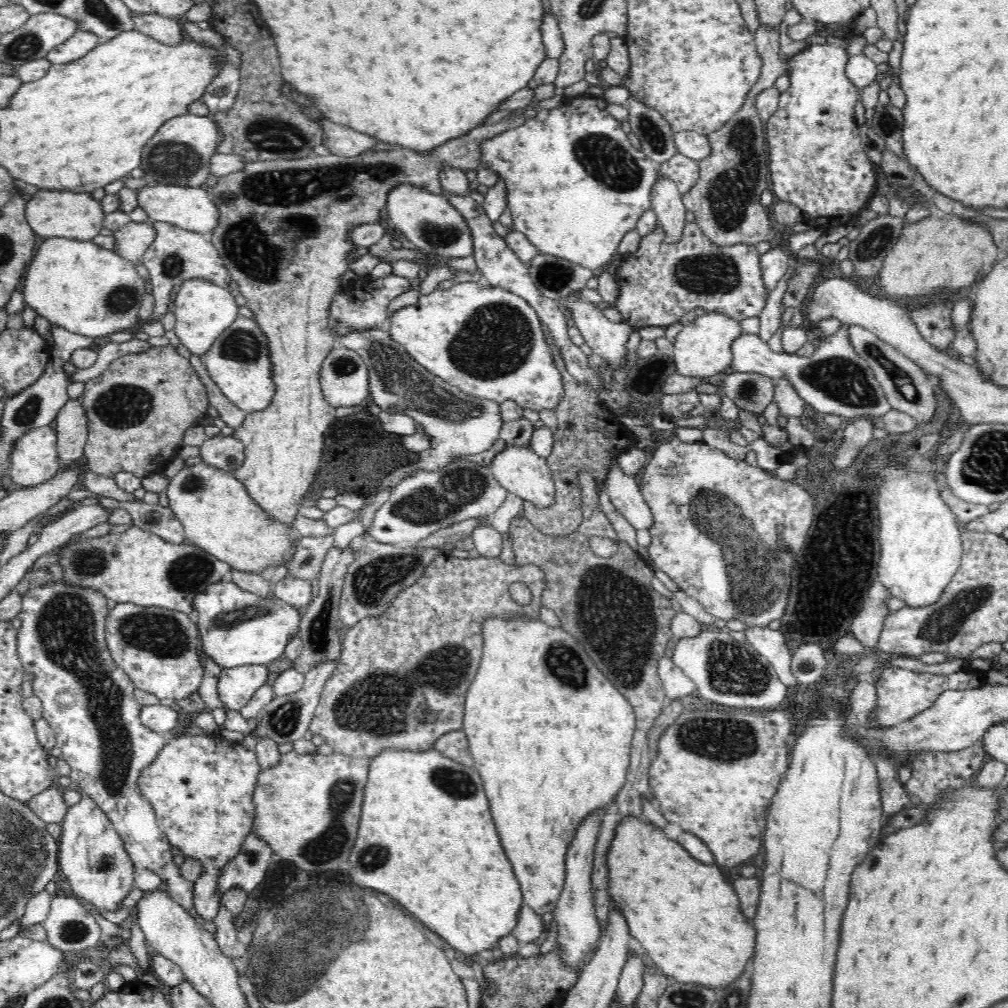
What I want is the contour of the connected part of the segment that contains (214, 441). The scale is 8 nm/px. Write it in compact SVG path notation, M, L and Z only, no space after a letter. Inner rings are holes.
M215 435L200 446L200 458L216 468L231 471L244 458L244 447L230 436Z

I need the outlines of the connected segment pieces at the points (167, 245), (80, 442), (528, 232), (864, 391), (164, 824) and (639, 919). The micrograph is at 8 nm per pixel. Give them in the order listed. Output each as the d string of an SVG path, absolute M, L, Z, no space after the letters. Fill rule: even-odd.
M149 219L148 223L153 230L153 239L139 262L148 268L150 277L148 282L152 284L152 294L155 298L155 310L151 315L153 320L162 320L164 314L171 308L175 288L184 279L198 276L229 290L232 282L230 274L225 270L217 250L210 244L206 234L186 230L184 227L173 225L170 222Z
M68 398L56 414L56 447L60 467L84 456L84 442L88 436L87 415L81 400Z
M578 94L578 96L572 97L565 96L565 100L560 106L538 108L532 116L524 116L524 122L520 126L508 127L502 130L500 134L490 136L486 140L476 138L481 160L487 169L494 171L496 175L500 176L501 184L504 185L505 209L510 213L512 222L514 222L513 226L522 231L541 253L560 256L592 270L598 269L600 266L604 266L604 262L610 258L610 254L614 252L616 244L622 242L624 234L636 228L636 220L644 214L645 210L650 210L651 204L649 204L648 200L648 191L656 174L658 174L658 164L646 156L640 148L630 144L626 133L620 127L620 123L606 110L600 99L585 96L585 94Z
M845 325L828 336L811 356L796 353L775 352L768 344L752 333L740 334L729 344L731 367L735 372L758 372L770 379L787 376L804 403L810 404L824 415L832 414L850 420L860 416L881 418L892 407L888 405L880 385L874 379L870 367L856 356L845 337Z
M184 734L167 738L151 761L144 765L135 778L135 788L152 807L156 824L165 840L191 860L200 863L202 872L192 880L192 903L207 924L213 923L221 905L218 886L224 866L242 851L242 844L250 833L253 817L252 793L260 772L257 754L243 743L230 742L224 736L212 734Z
M634 813L620 817L613 824L604 863L608 871L606 895L610 909L622 914L633 943L671 980L704 984L713 990L720 990L732 984L731 980L740 971L749 971L754 926L740 913L738 897L732 886L724 880L717 864L704 864L694 859L682 847L682 843L668 838L662 828L652 824L645 816Z

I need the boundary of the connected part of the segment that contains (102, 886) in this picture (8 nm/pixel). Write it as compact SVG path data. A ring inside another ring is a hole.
M73 785L80 800L67 806L57 840L59 870L66 874L66 889L93 904L100 914L109 916L120 910L120 903L134 890L134 863L124 851L120 835L106 813L82 787Z

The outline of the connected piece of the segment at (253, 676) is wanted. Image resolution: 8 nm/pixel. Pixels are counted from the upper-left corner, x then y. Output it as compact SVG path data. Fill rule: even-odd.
M244 664L222 669L217 676L216 692L219 701L232 710L241 710L252 699L256 690L269 678L267 666Z

